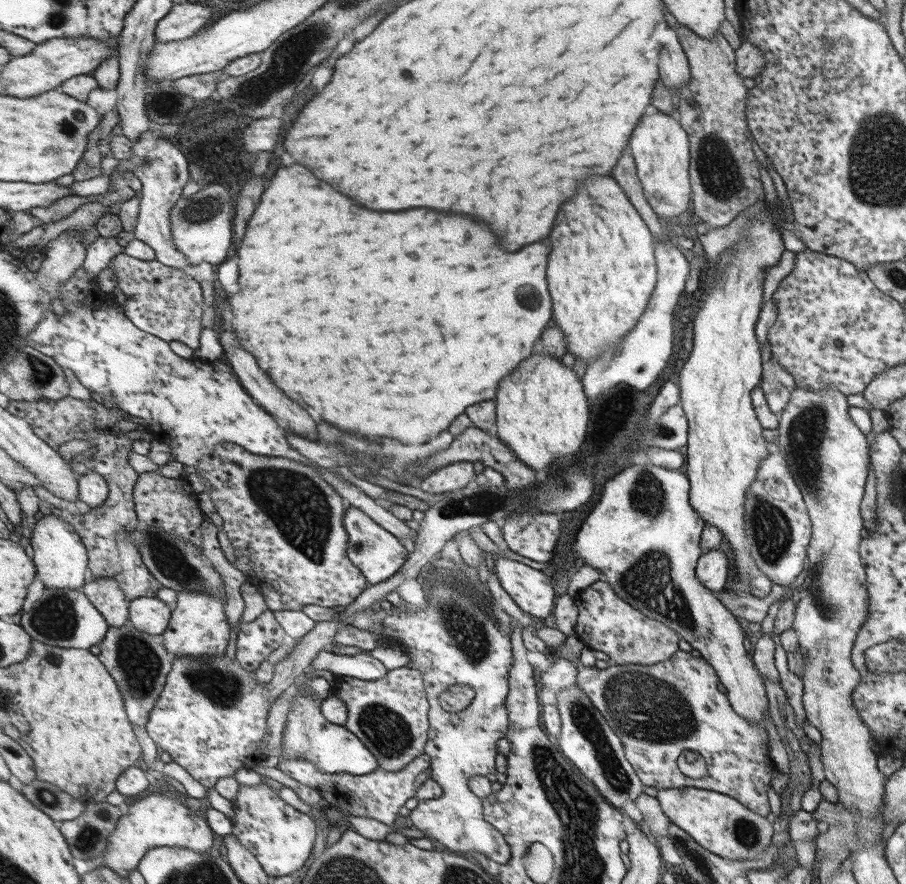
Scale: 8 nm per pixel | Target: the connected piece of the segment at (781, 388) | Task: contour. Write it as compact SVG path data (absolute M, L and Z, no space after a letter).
M772 358L764 363L763 383L760 388L764 391L769 410L780 416L789 403L790 395L795 389L793 376L784 370Z

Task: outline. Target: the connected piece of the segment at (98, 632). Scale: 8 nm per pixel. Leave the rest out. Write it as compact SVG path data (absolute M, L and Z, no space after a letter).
M46 588L44 598L36 606L25 612L21 625L34 638L48 645L60 648L80 648L90 650L92 646L101 646L110 633L110 624L106 616L92 602L92 599L80 589Z

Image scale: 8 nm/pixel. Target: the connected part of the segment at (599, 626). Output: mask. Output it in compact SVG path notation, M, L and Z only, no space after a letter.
M599 580L591 584L575 598L578 608L582 608L584 613L584 618L578 619L578 623L588 628L588 632L592 632L592 636L584 636L584 641L588 642L582 644L594 651L605 653L610 661L618 665L650 665L672 659L678 651L678 636L675 630L646 616L627 601L620 600L606 582Z

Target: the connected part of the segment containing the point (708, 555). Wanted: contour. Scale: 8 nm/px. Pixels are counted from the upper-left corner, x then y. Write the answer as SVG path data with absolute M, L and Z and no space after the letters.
M724 547L704 552L699 558L698 575L712 593L718 596L718 592L724 590L726 582L730 582L728 576L728 558L724 554Z

